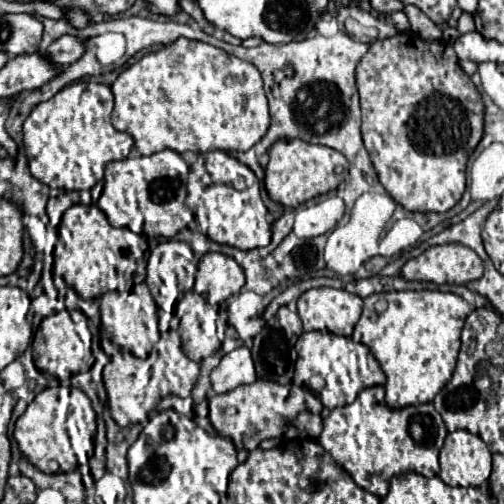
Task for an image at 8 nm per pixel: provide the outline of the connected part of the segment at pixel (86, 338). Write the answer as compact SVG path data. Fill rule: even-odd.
M66 309L49 315L41 321L31 343L35 367L43 373L57 377L63 385L69 385L69 379L75 373L90 370L95 361L91 351L92 334L88 327L88 319L81 311L76 310L75 314L75 323Z

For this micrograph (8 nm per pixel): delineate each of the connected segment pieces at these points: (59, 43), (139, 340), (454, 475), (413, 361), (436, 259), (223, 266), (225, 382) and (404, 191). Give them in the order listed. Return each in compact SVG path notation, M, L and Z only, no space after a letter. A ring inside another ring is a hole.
M63 35L63 37L55 39L49 45L49 49L45 51L45 55L51 61L55 61L59 65L65 65L65 67L75 63L83 53L85 53L85 41L81 41L75 35Z
M146 283L136 284L131 291L125 291L125 293L119 293L119 291L105 293L99 298L99 310L102 329L113 335L115 345L131 351L135 357L141 357L141 359L145 359L153 351L153 347L159 341L157 305Z
M469 431L449 433L439 455L439 477L449 487L479 487L491 473L491 451L479 435Z
M389 291L365 299L351 339L367 345L379 361L387 375L385 403L391 409L431 403L439 389L451 381L461 347L459 335L469 313L471 307L463 297L443 291ZM379 299L387 301L383 313L375 311Z
M447 243L429 247L419 257L409 259L403 265L401 275L409 281L465 285L483 275L483 263L473 249L459 243Z
M205 253L197 265L193 291L203 295L212 306L220 305L245 285L239 263L223 253Z
M239 347L227 353L221 363L211 371L211 385L215 393L229 393L239 385L253 383L255 367L251 359L251 351L247 347Z
M399 33L391 39L383 39L383 41L375 41L371 43L367 55L361 59L361 63L357 65L357 87L359 87L359 97L361 97L361 111L363 111L363 141L365 147L371 155L373 167L377 171L377 177L381 181L381 185L387 189L387 193L393 197L393 201L401 207L405 207L407 211L419 211L419 213L445 213L449 211L463 195L465 191L465 169L467 169L467 159L473 153L473 149L477 147L477 143L483 137L483 101L481 95L477 93L473 81L469 79L469 75L463 73L463 69L457 63L457 55L453 51L453 45L447 41L425 41L419 35L413 33Z

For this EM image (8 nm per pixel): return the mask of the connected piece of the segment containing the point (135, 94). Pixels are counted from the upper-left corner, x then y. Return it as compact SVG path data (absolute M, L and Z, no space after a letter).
M177 39L157 53L145 55L115 79L111 91L115 97L111 123L117 131L133 137L141 155L151 155L163 149L173 149L177 153L205 153L215 149L249 151L269 129L269 107L261 73L251 63L201 41Z

